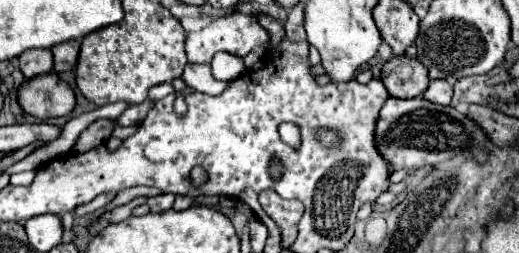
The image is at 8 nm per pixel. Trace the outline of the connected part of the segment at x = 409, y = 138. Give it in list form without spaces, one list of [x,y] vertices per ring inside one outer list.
[[[422,96],[414,100],[386,100],[376,124],[376,146],[380,154],[390,162],[392,170],[436,166],[444,160],[452,160],[454,152],[470,156],[478,164],[484,164],[484,158],[488,158],[492,150],[488,134],[472,118],[460,114],[452,106],[432,104]]]

